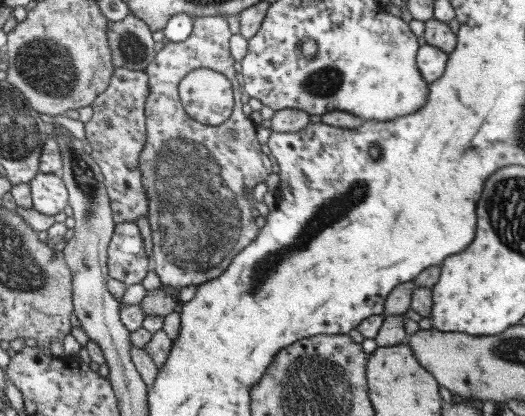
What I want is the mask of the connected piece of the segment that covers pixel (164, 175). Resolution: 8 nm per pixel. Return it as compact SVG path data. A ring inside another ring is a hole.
M196 17L190 36L182 42L170 41L164 45L144 70L149 76L149 95L145 104L147 137L145 147L140 153L139 165L149 200L147 219L151 224L153 242L151 268L158 274L161 284L174 292L182 287L200 285L218 278L228 268L232 259L258 236L261 229L252 216L253 203L244 197L243 188L254 188L259 182L265 182L272 174L272 162L262 151L260 141L256 139L256 125L242 111L242 85L236 79L235 60L230 54L230 36L232 31L224 17ZM199 68L208 68L224 74L233 87L233 113L226 122L218 126L196 122L187 115L181 105L179 84L189 72Z

